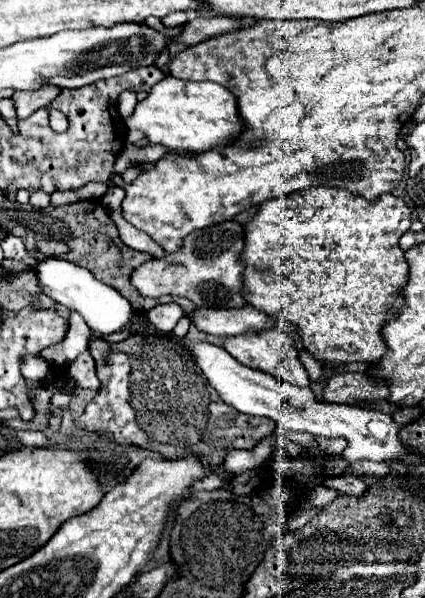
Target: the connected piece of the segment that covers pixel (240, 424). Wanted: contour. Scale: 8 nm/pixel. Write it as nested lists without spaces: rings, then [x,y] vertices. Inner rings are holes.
[[[92,334],[90,336],[90,354],[96,360],[97,376],[102,382],[102,388],[98,390],[98,396],[88,404],[84,416],[80,416],[78,422],[84,424],[88,430],[96,430],[96,432],[104,434],[106,438],[114,438],[116,442],[134,444],[134,446],[158,452],[164,458],[180,458],[182,454],[194,452],[194,454],[200,454],[200,460],[206,466],[218,466],[228,456],[228,450],[234,450],[234,448],[252,450],[260,440],[270,436],[278,426],[270,418],[242,414],[236,408],[226,406],[226,402],[218,396],[218,392],[214,392],[210,388],[210,384],[207,384],[207,379],[200,372],[198,366],[194,364],[194,358],[190,358],[190,352],[186,352],[186,348],[182,348],[182,344],[178,344],[172,336],[160,338],[160,340],[156,340],[156,338],[148,340],[148,336],[130,336],[124,342],[118,342],[118,344],[110,342],[109,344],[100,336]],[[142,340],[146,340],[144,342],[146,344],[146,356],[138,358],[142,354]],[[120,350],[136,356],[136,359],[141,361],[141,368],[131,368],[130,375],[128,366],[106,366],[102,362],[102,358],[108,352],[120,352]]]

